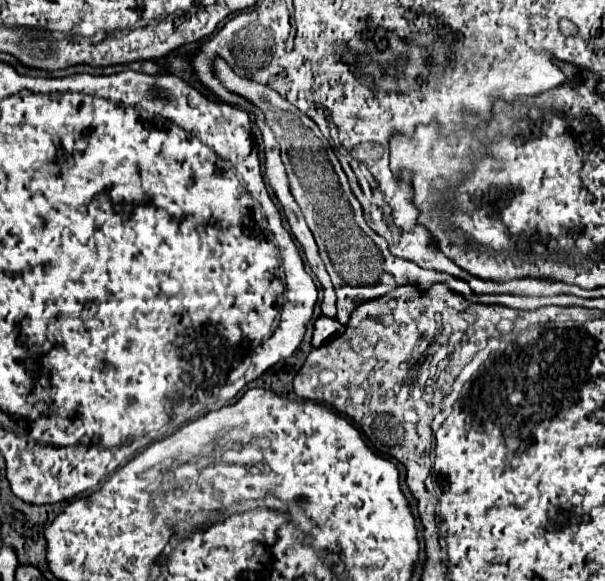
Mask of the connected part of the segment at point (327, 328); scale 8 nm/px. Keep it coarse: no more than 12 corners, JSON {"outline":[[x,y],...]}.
{"outline":[[321,316],[315,322],[313,346],[345,332],[333,318]]}

